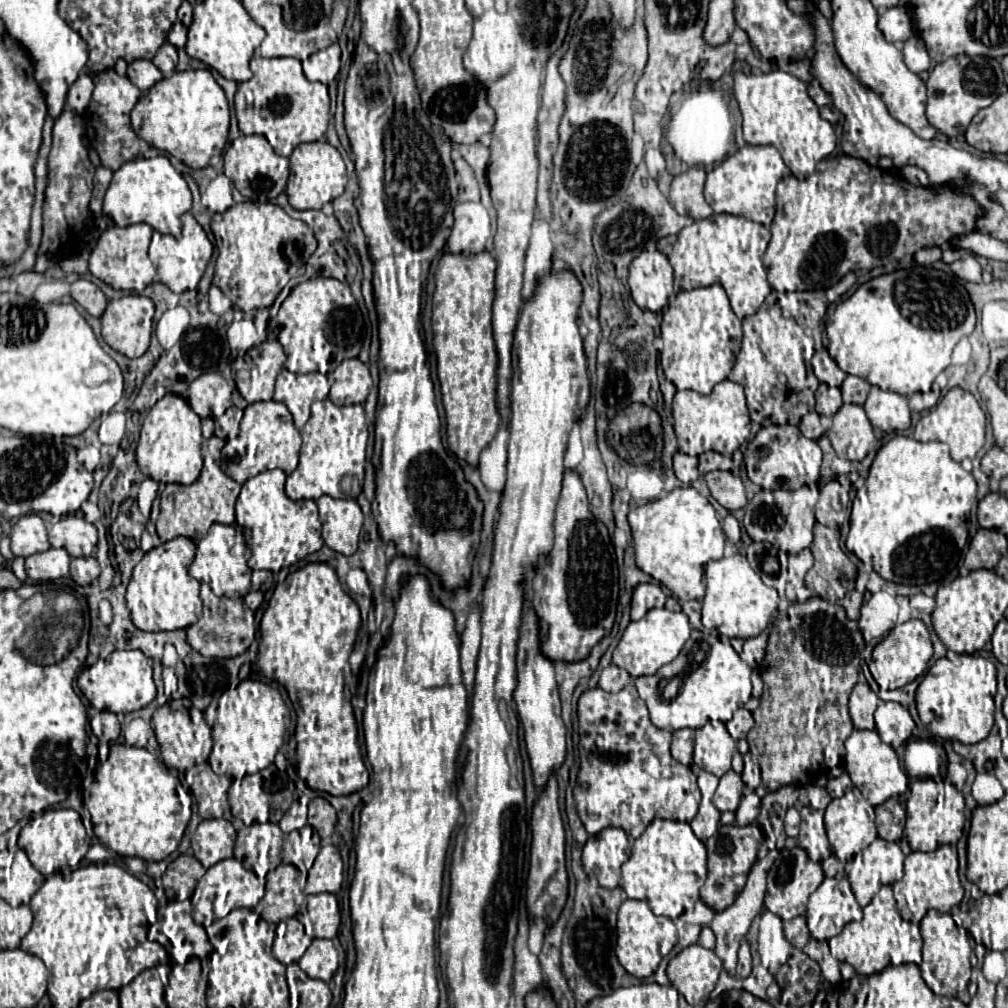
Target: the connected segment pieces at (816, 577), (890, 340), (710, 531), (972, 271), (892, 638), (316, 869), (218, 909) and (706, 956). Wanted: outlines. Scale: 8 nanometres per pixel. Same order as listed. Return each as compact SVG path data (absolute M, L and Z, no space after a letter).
M816 524L814 526L814 542L812 542L810 550L814 554L814 565L805 576L806 586L816 596L824 598L828 602L840 602L846 592L854 590L854 580L856 580L856 566L840 548L840 532L830 530L822 524Z
M912 266L872 278L836 306L834 314L826 320L826 334L830 340L828 352L846 374L860 376L868 384L874 384L882 390L910 396L914 392L930 390L934 378L950 366L950 354L958 340L972 334L974 326L974 306L966 288L956 276L934 270L930 266Z
M680 486L668 492L666 498L658 498L654 502L648 502L632 510L628 514L628 522L632 526L638 568L650 574L652 578L656 578L666 588L670 588L678 596L678 600L702 600L706 594L704 566L708 564L708 560L722 558L724 546L726 546L726 536L712 504L694 486Z
M966 254L960 260L956 260L954 264L950 264L954 274L966 282L980 282L982 280L982 268L976 260L974 254Z
M908 620L896 626L874 648L868 667L881 691L896 690L914 682L918 676L922 676L928 668L930 658L932 658L932 642L930 642L930 632L926 624L922 620Z
M322 846L316 862L314 862L310 872L304 894L320 894L320 892L330 892L336 894L342 886L344 870L342 870L342 858L336 846Z
M234 857L222 860L212 870L224 872L224 880L216 886L216 896L214 896L214 916L216 918L224 918L234 908L254 908L258 904L258 900L265 894L265 886L254 876L254 872L246 870L242 863Z
M692 944L668 962L666 974L688 1004L698 1004L714 990L720 970L722 962L712 950Z

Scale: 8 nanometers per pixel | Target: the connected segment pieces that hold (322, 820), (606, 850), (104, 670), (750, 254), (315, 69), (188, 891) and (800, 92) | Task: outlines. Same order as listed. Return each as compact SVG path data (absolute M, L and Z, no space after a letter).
M322 796L310 800L307 823L318 830L320 838L330 838L336 828L336 810Z
M604 828L588 838L582 850L582 866L604 888L616 888L620 866L630 858L630 840L622 828Z
M114 650L108 658L100 658L94 666L82 670L78 676L78 686L94 708L110 710L114 714L140 710L156 698L152 664L140 650Z
M712 214L710 218L696 220L694 224L682 228L674 242L670 264L674 268L674 280L680 282L684 290L694 290L700 286L722 284L732 310L738 318L754 314L770 294L766 280L766 268L762 264L762 254L768 246L770 230L762 224L746 220L732 214Z
M332 44L312 54L310 58L302 62L302 66L304 66L304 74L308 80L316 80L322 84L332 82L340 70L340 46Z
M180 854L168 864L162 876L162 884L169 901L185 901L192 896L196 882L206 873L206 869L194 856Z
M781 70L768 74L752 76L752 74L734 74L734 96L740 104L740 112L744 118L744 140L748 144L770 144L780 154L786 166L798 180L808 178L816 164L834 152L836 134L828 120L822 120L818 114L818 106L808 96L806 84Z

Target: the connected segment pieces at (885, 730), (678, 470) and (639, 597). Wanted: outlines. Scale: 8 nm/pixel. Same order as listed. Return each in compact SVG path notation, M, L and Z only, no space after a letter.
M880 702L874 712L874 720L878 736L892 748L904 746L916 728L910 712L898 702Z
M676 452L674 454L674 474L678 476L678 480L682 484L694 482L700 476L700 472L698 472L698 458L686 456L684 452Z
M638 584L632 594L632 620L640 620L652 608L664 608L666 594L658 584Z

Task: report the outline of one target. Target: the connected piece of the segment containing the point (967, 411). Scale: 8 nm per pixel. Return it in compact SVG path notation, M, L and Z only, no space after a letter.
M950 388L948 394L928 412L920 418L920 422L914 428L914 438L920 442L940 440L950 446L950 456L956 462L962 462L964 458L974 458L976 452L984 446L984 430L986 430L986 416L978 404L978 400L962 388Z

